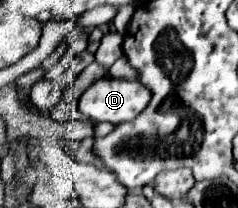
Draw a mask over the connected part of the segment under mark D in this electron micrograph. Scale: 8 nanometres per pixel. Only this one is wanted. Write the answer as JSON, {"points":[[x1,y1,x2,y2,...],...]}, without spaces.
{"points":[[100,78,80,100,80,112,98,122,128,122,134,120,150,102,152,92,142,82]]}

